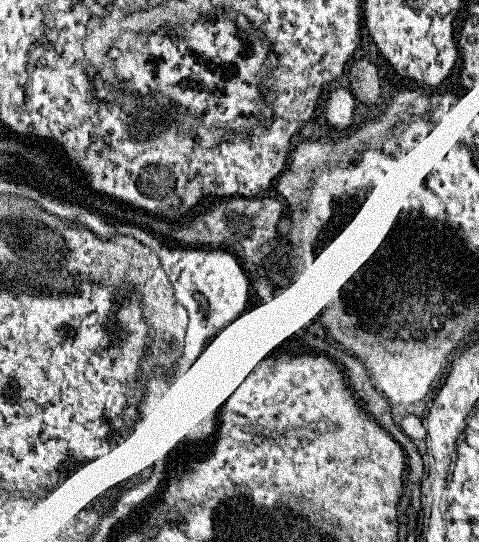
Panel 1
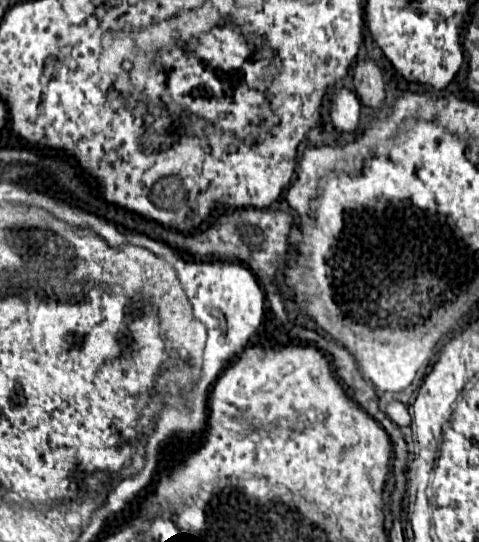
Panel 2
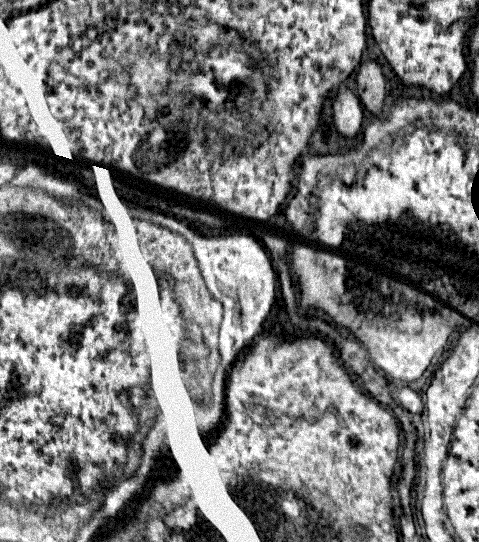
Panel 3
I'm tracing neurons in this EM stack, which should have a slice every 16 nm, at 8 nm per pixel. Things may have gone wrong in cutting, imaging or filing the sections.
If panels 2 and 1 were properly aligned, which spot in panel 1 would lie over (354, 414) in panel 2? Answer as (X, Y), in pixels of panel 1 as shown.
(366, 426)

